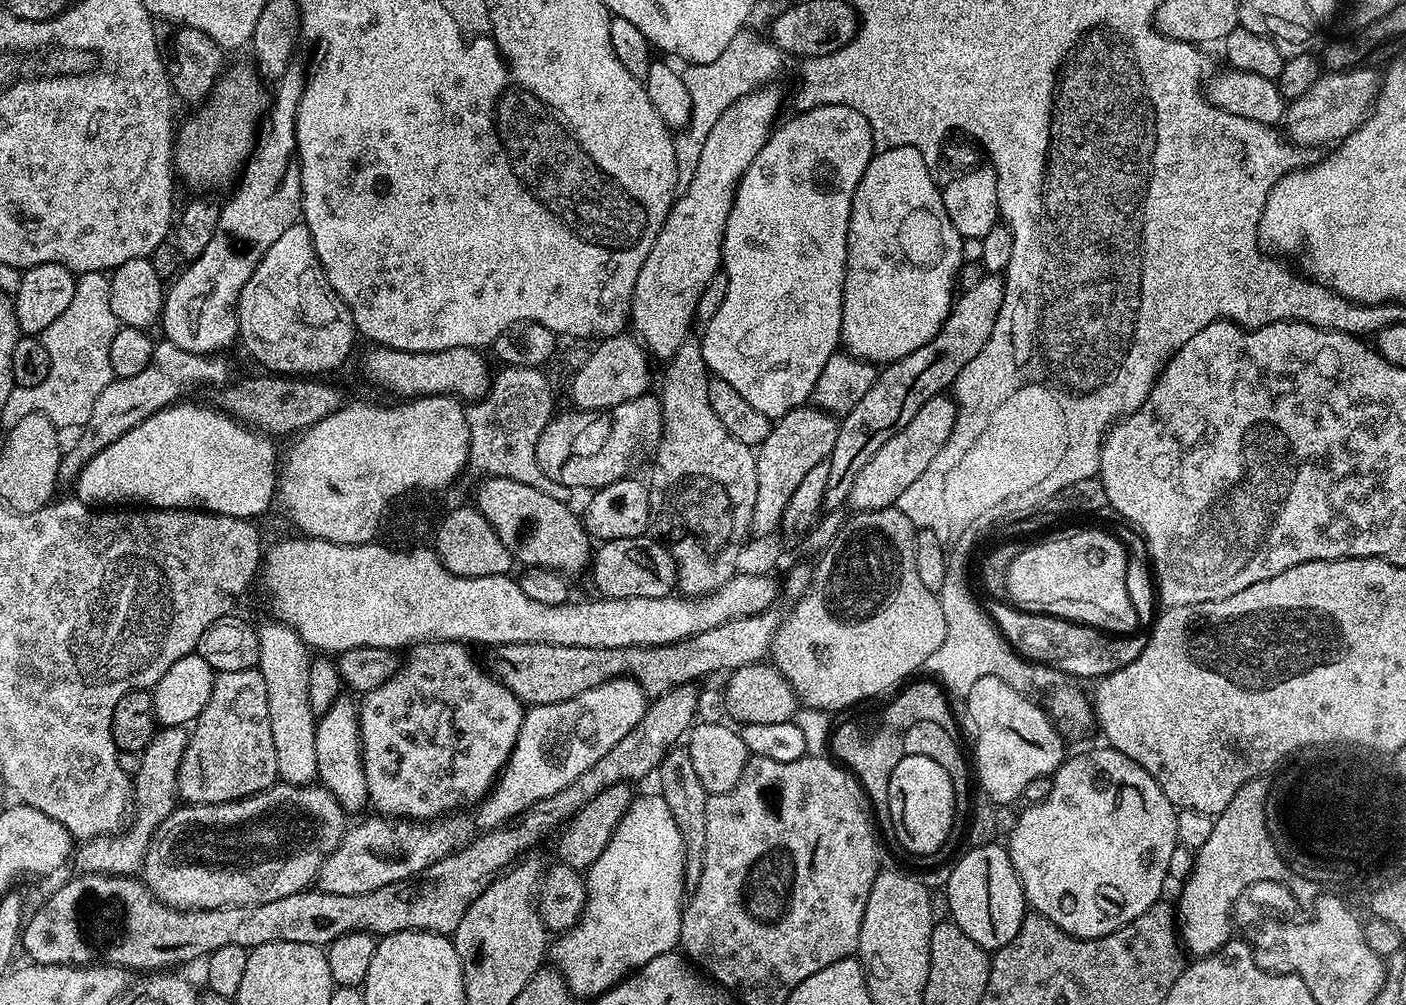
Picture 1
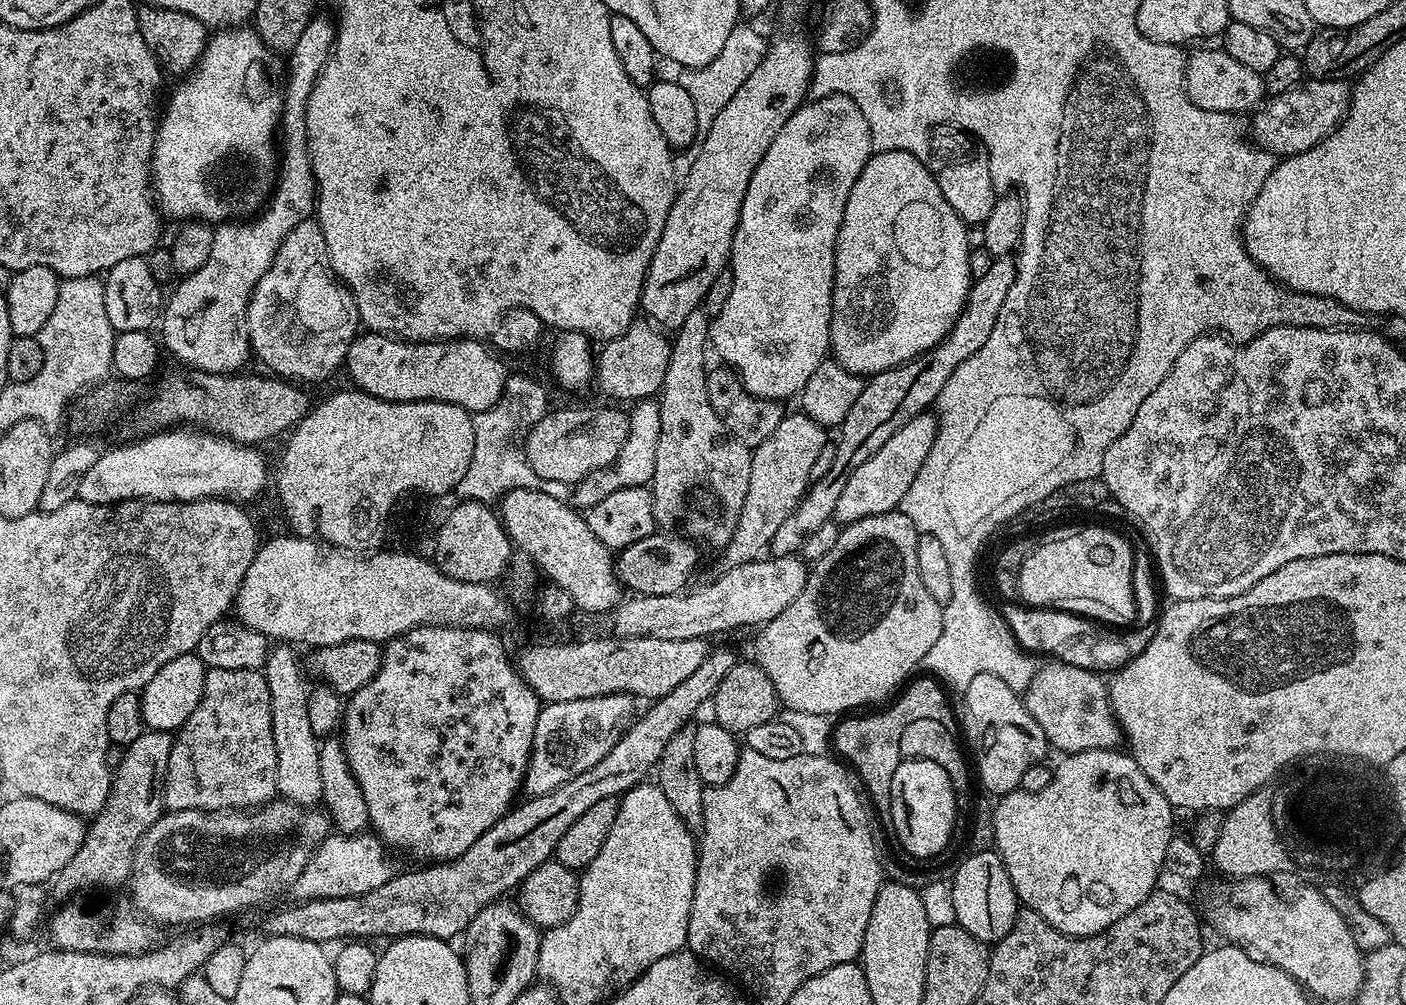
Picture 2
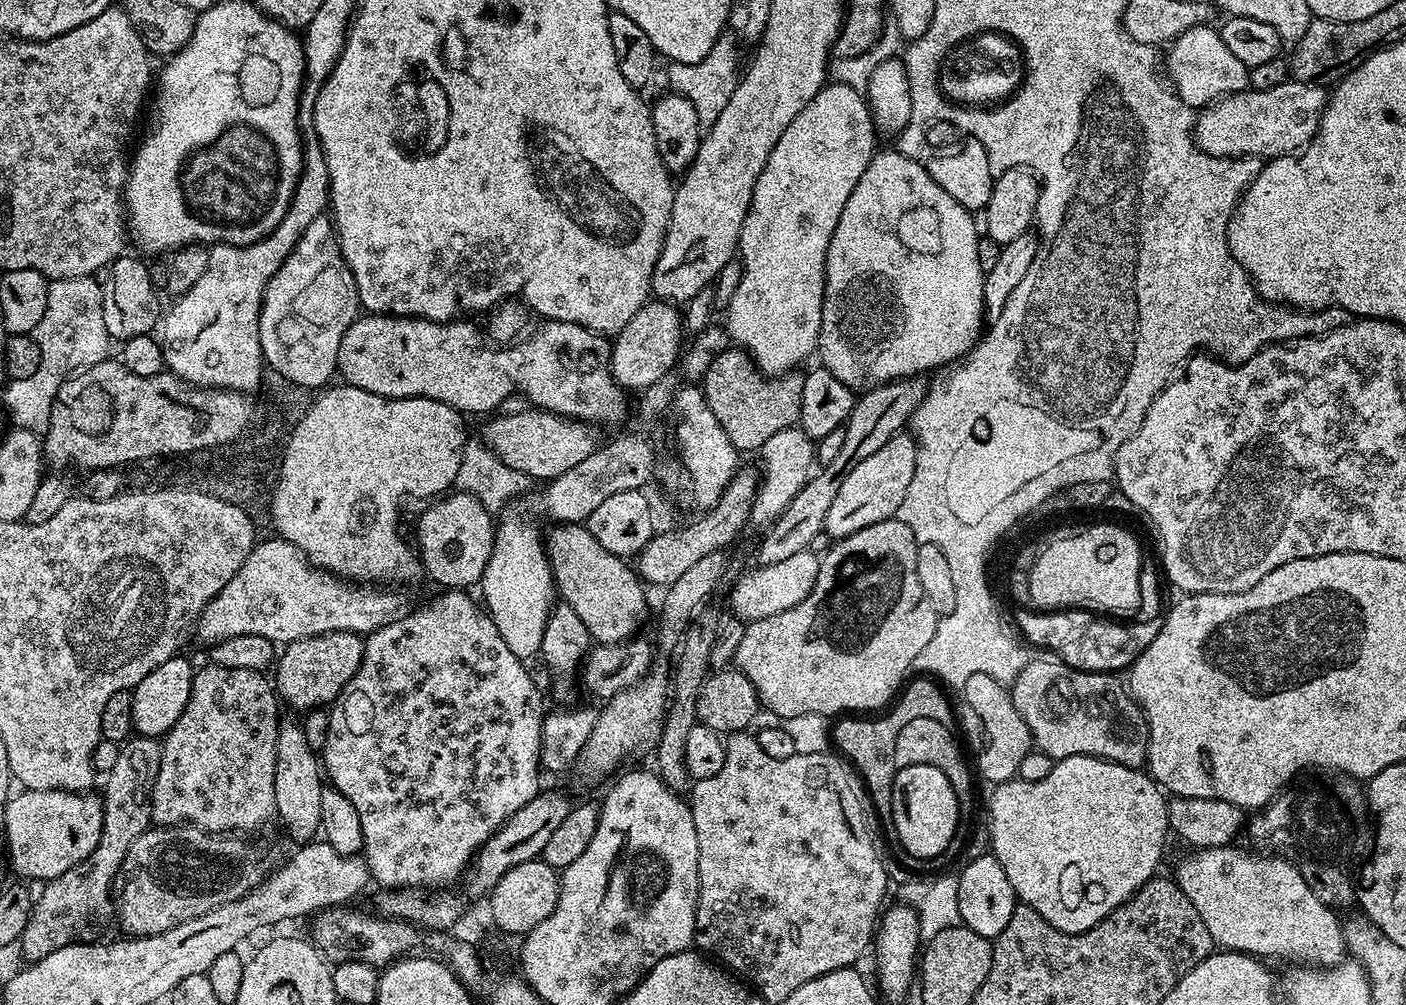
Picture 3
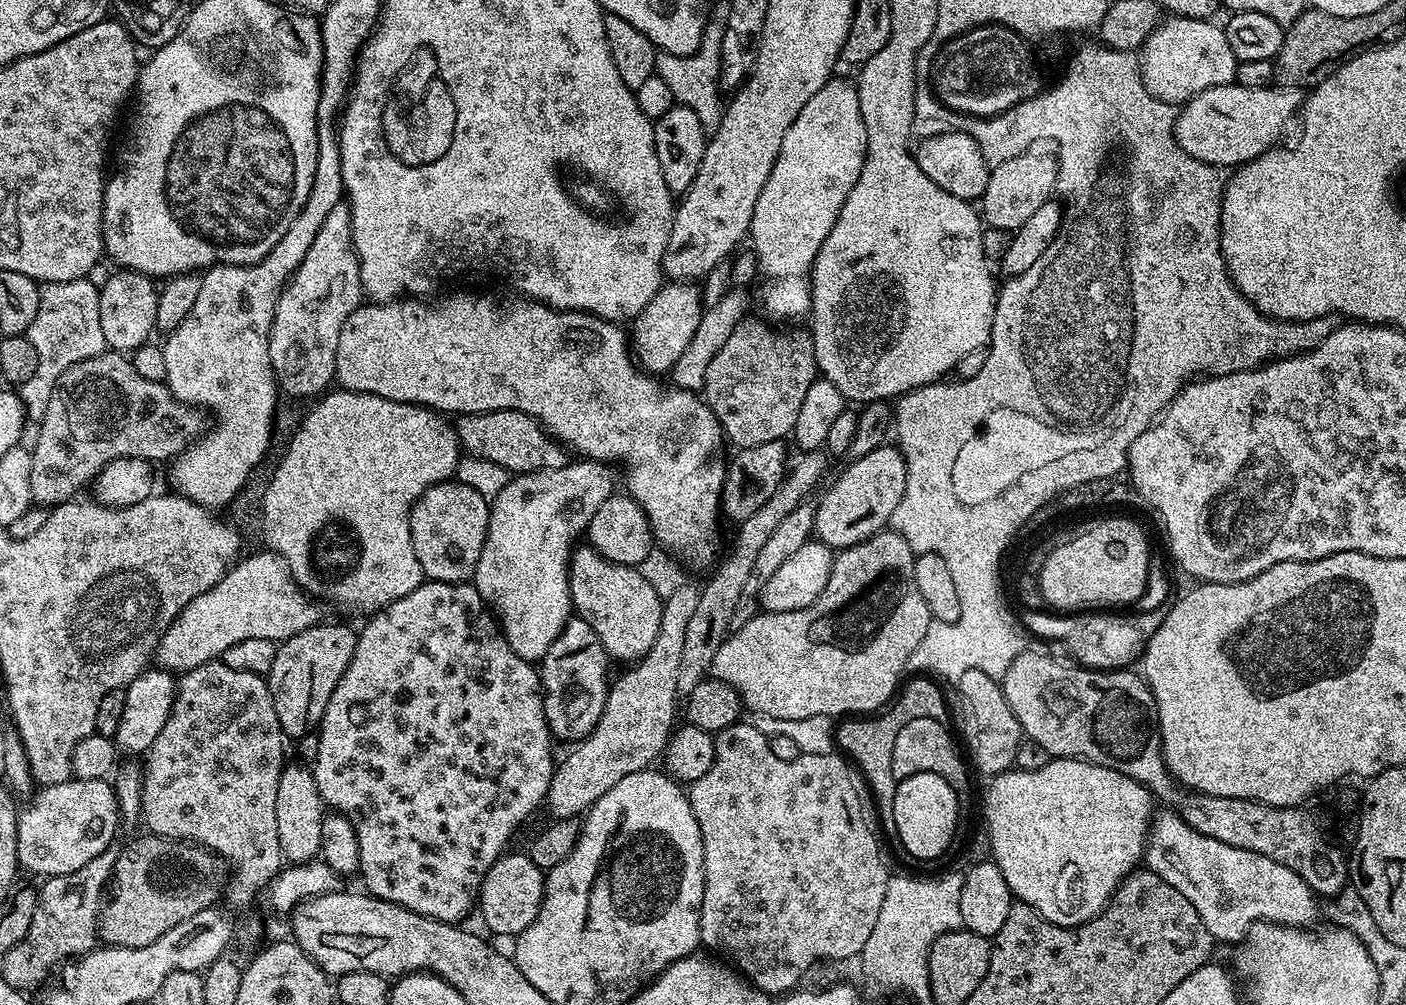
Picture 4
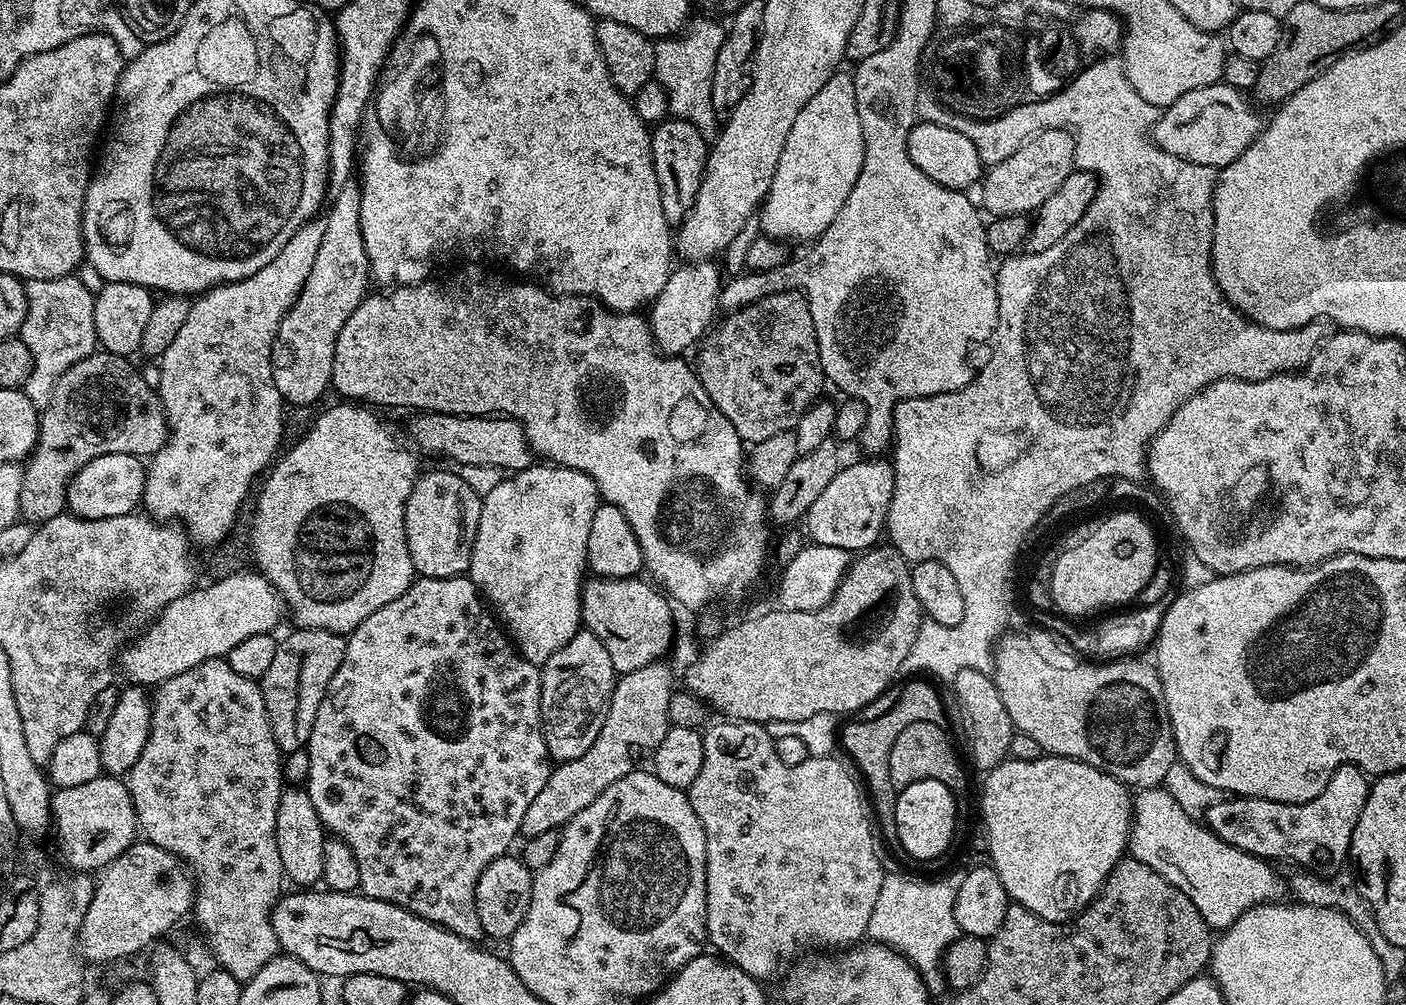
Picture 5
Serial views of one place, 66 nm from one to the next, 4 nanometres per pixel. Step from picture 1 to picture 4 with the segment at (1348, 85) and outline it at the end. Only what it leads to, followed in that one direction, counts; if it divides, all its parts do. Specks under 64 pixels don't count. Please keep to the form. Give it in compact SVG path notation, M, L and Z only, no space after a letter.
M1235 82L1214 86L1190 98L1177 111L1172 135L1176 138L1176 145L1186 150L1190 158L1198 158L1198 162L1213 164L1221 170L1249 164L1269 148L1281 143L1280 135L1287 130L1288 123L1295 116L1297 119L1304 97L1305 93L1299 88L1259 88Z

